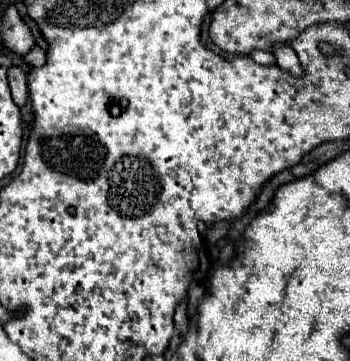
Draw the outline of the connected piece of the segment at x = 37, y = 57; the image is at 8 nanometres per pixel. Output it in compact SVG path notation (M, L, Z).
M34 46L34 48L28 52L28 56L26 56L24 60L26 60L30 66L40 68L40 66L46 64L46 52L44 52L40 46Z

